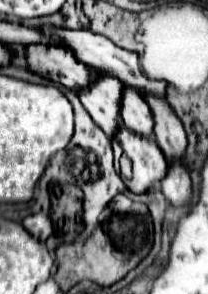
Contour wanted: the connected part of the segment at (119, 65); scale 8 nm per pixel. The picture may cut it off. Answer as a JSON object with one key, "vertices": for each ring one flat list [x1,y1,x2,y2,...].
{"vertices":[[41,27,41,31,63,39,63,43,65,43,69,49,73,49,73,53,75,53,75,57,79,57,79,61,87,63,89,67,99,69,101,73,109,73,111,77,117,77,127,89,137,89,139,93,149,93,151,97,167,97,167,83,165,83,165,81,157,81,157,79,147,79,147,77,143,75,143,71,141,71,137,53,117,47,117,45,115,45,113,41,109,41,107,37,97,35,97,33,91,33,91,31,87,31,87,29,69,31,69,29,49,29,49,27]]}

